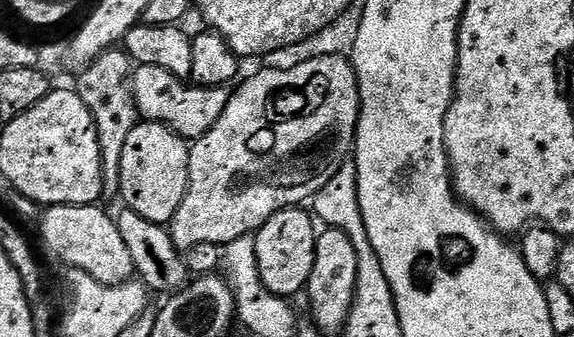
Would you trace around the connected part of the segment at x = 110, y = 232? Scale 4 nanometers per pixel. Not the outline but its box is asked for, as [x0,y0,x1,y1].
[40,205,136,286]

